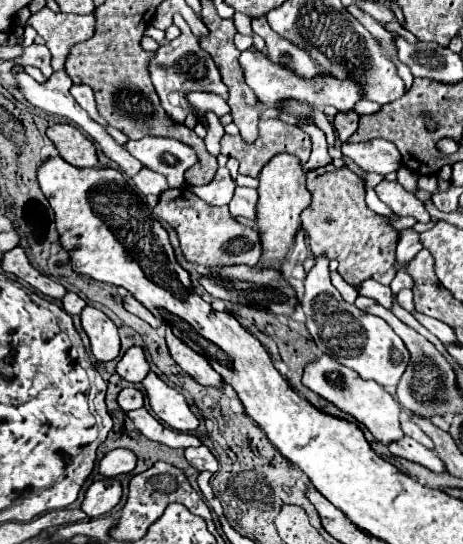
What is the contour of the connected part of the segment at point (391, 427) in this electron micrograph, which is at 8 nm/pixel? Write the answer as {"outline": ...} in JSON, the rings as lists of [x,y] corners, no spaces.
{"outline":[[[322,356],[320,360],[316,360],[316,362],[312,362],[312,364],[306,366],[302,384],[308,386],[312,392],[320,394],[324,400],[332,402],[344,414],[352,416],[356,422],[364,424],[374,434],[374,438],[378,442],[382,442],[384,446],[390,446],[392,442],[402,440],[404,434],[400,430],[400,420],[398,420],[398,416],[402,412],[402,406],[378,382],[364,380],[354,370],[338,364],[336,360],[328,358],[328,356]]]}

